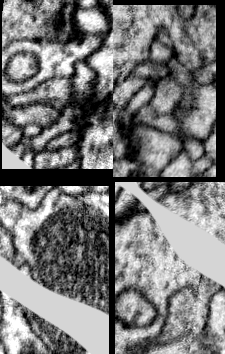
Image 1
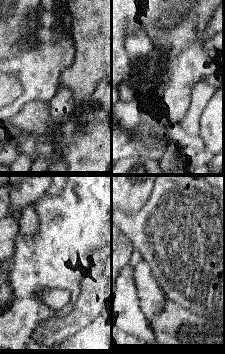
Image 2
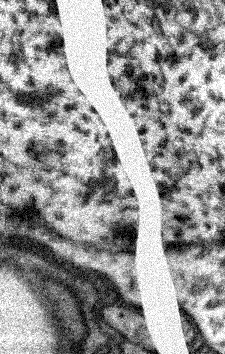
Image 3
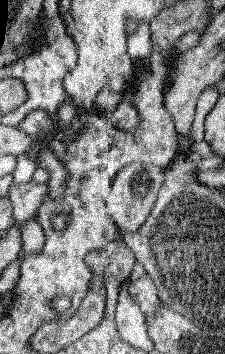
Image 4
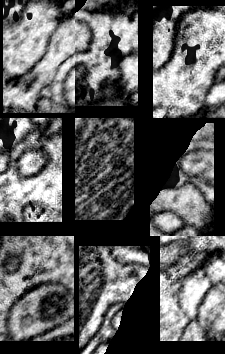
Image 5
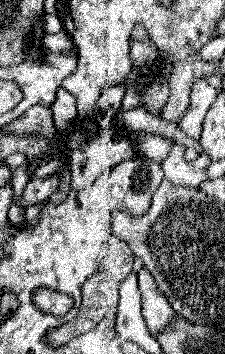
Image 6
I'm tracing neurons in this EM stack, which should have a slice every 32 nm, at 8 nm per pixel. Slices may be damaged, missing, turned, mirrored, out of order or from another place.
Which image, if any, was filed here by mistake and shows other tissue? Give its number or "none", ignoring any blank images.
3

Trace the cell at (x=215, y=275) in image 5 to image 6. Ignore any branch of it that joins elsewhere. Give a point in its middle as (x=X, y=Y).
(x=156, y=309)

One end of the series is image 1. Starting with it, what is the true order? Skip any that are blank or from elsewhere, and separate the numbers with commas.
1, 6, 2, 4, 5

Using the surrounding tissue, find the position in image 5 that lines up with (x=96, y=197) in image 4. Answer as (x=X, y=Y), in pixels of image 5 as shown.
(x=10, y=286)

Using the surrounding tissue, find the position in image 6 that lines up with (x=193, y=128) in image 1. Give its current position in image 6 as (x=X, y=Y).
(x=183, y=126)

